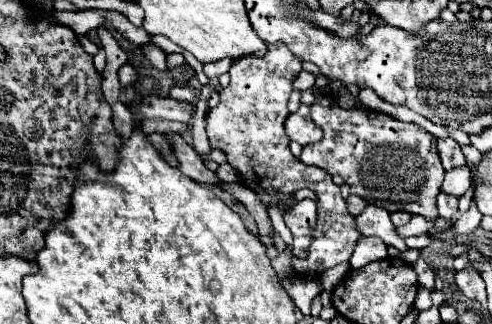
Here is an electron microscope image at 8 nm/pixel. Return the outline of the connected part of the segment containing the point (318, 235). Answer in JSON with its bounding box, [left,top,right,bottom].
[207,43,363,279]

